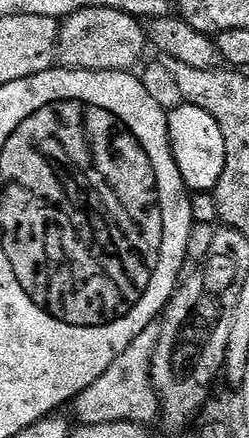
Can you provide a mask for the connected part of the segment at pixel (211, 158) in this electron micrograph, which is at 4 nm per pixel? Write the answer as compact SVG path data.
M183 103L169 110L166 122L170 132L170 150L187 190L196 194L217 189L226 163L224 131L220 131L220 123L216 123L216 119L212 119L212 115L197 103Z

